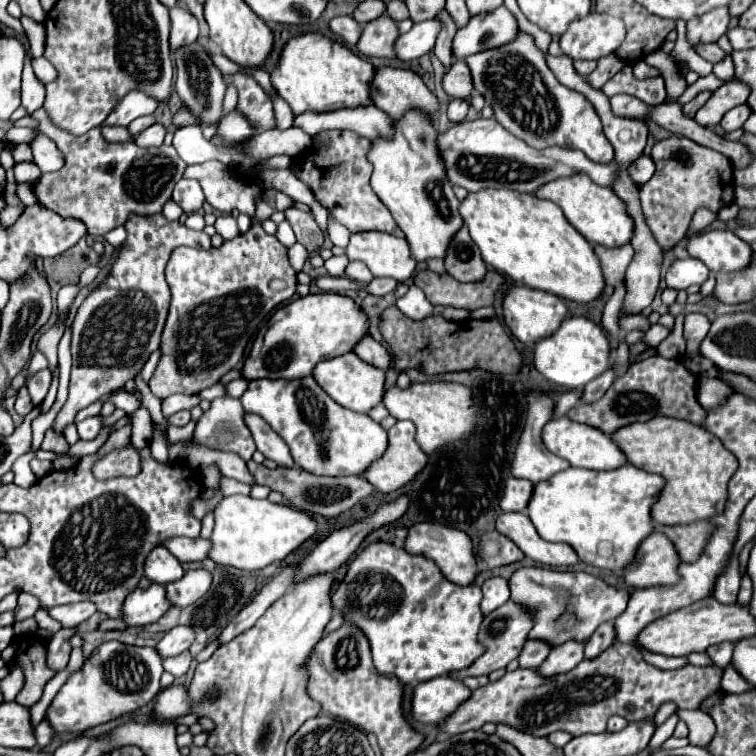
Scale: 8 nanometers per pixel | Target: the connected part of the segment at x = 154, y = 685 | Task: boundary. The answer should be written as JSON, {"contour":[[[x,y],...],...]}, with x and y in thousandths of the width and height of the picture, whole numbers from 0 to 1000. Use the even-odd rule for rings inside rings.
{"contour":[[[138,848],[111,880],[93,890],[69,933],[61,940],[61,951],[74,970],[108,970],[119,962],[156,951],[159,946],[177,943],[198,930],[212,914],[214,872],[204,856],[180,856],[159,848]]]}

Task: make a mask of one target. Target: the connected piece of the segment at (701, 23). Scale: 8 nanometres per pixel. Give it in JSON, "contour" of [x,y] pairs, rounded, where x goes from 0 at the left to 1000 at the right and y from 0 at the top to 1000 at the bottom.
{"contour":[[[963,9],[942,12],[910,28],[910,54],[913,60],[931,57],[931,54],[950,54],[950,49],[960,44],[963,33],[966,33]]]}

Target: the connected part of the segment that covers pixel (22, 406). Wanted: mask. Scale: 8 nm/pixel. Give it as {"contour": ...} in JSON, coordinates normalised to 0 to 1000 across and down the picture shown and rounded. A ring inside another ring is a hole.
{"contour":[[[32,507],[32,512],[24,517],[24,522],[21,522],[21,536],[19,536],[19,541],[21,541],[21,546],[26,549],[26,552],[34,552],[45,538],[42,538],[42,533],[40,533],[40,522],[37,522],[37,512],[34,512],[34,507]]]}

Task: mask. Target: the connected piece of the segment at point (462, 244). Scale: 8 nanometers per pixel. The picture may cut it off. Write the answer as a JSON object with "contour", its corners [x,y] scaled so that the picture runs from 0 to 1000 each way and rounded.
{"contour":[[[611,300],[601,311],[601,316],[598,316],[595,327],[593,327],[593,337],[587,343],[587,351],[590,351],[590,358],[601,369],[614,372],[614,374],[638,372],[640,364],[643,364],[643,358],[646,358],[643,348],[635,340],[635,332],[624,321],[616,300]]]}

